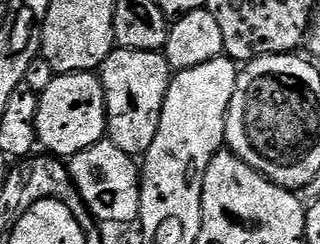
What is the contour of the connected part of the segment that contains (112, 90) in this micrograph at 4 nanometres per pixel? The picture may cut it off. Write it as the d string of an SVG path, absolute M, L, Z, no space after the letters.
M122 47L108 54L98 74L104 87L108 114L106 137L118 145L122 153L133 157L143 156L158 133L162 105L170 82L168 60L158 51L131 51Z

